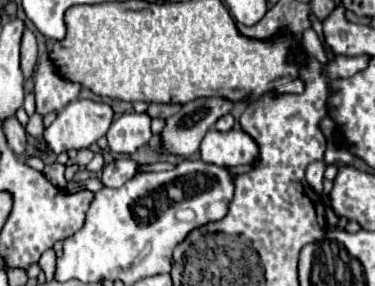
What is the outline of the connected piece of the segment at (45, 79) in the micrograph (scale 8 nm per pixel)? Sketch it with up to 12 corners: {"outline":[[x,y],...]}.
{"outline":[[49,58],[35,72],[37,114],[63,110],[81,86],[63,80]]}

